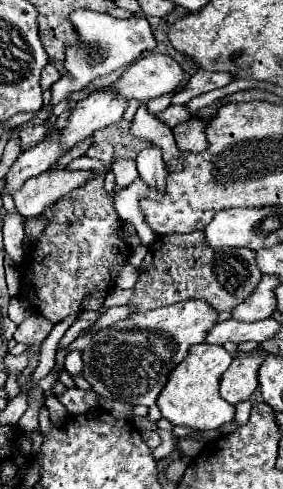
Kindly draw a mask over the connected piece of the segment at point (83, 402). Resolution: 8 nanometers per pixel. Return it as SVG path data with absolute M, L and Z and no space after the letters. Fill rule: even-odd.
M77 387L73 389L67 389L63 395L57 397L65 409L71 413L71 415L77 415L77 413L87 413L91 411L93 407L97 407L97 401L95 401L95 393L91 391L81 391Z

